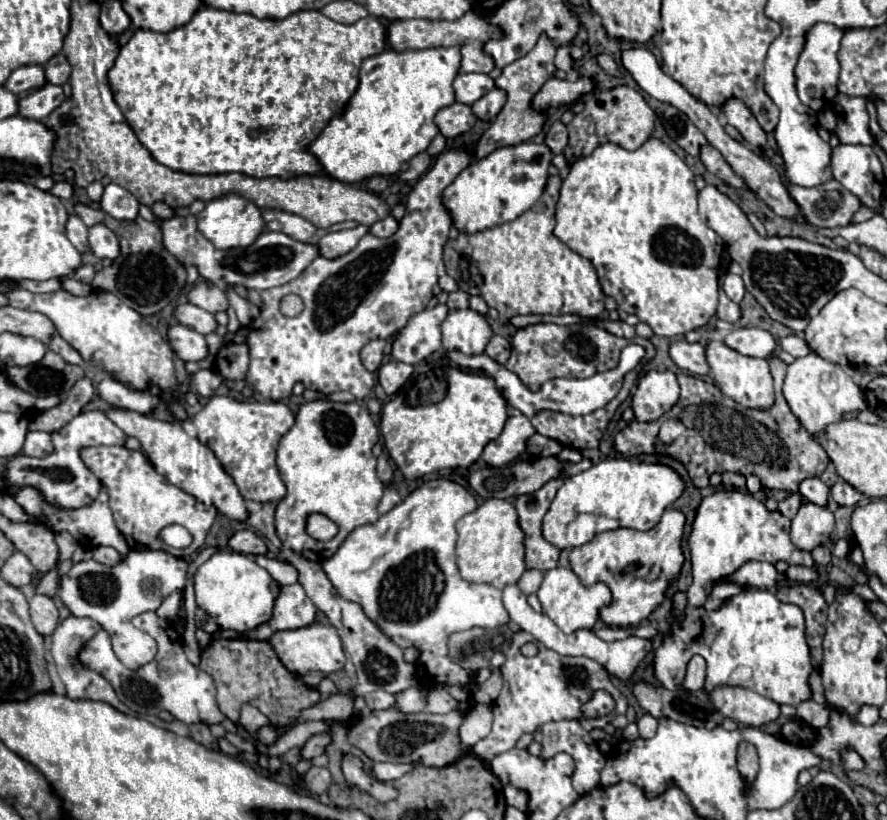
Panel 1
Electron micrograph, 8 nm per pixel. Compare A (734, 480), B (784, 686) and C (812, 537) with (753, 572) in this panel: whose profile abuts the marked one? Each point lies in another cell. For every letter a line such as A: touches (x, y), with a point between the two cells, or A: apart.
A: apart
B: touches (759, 587)
C: apart

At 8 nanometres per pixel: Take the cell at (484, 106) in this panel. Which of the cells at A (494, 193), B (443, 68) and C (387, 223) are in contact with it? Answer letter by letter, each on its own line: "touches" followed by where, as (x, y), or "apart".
A: apart
B: apart
C: apart

